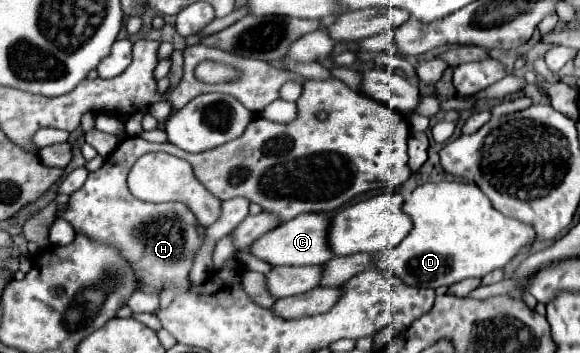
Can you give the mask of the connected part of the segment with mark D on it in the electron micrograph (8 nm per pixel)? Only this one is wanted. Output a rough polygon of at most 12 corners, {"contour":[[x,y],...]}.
{"contour":[[476,184],[404,200],[408,236],[372,256],[404,284],[450,286],[504,268],[532,228]]}

